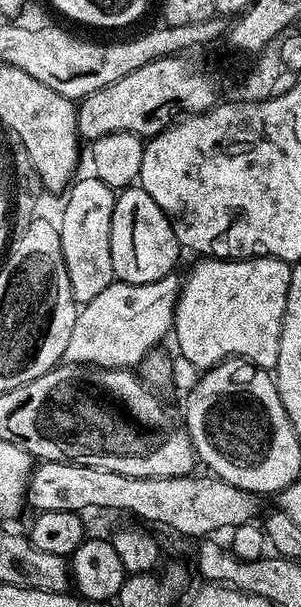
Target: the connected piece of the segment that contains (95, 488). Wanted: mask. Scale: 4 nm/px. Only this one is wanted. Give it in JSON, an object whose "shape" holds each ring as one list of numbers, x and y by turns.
{"shape":[[46,460,33,467,26,500,29,505,33,504,36,512,66,510,84,514,87,508,113,508,116,512,129,512,172,532,195,538,211,537,219,528,231,530,253,523,261,515,261,497,257,493,217,480,211,474,200,475,134,478,101,468]]}

